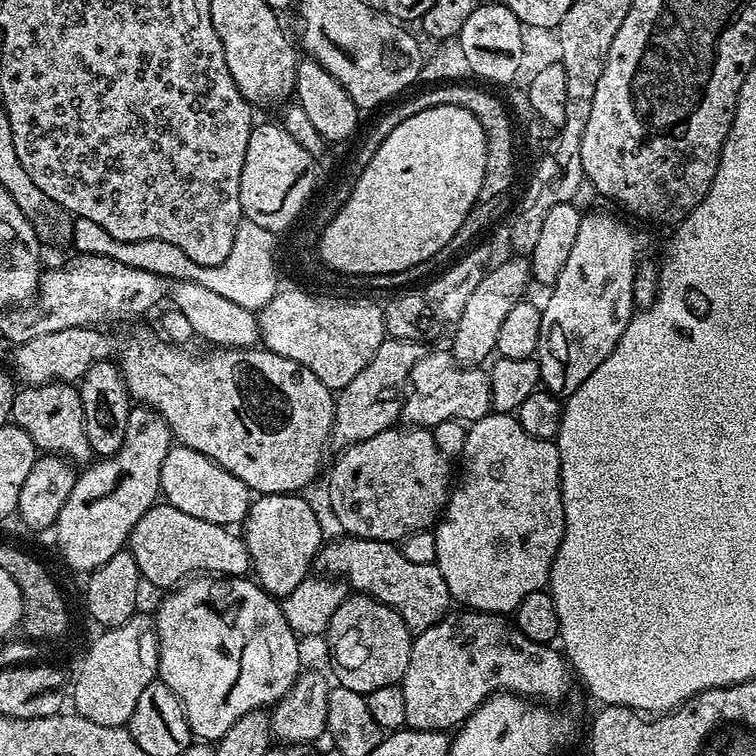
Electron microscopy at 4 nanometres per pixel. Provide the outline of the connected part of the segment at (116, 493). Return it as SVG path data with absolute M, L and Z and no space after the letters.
M129 407L124 445L114 455L89 463L77 475L74 490L70 490L70 498L66 498L66 506L62 506L56 519L54 533L56 532L56 540L60 543L60 552L74 571L81 574L93 572L110 562L114 554L125 551L128 536L134 526L138 526L138 518L142 518L142 514L146 514L146 510L150 510L161 495L162 462L166 462L166 454L173 447L174 437L167 422L153 408Z

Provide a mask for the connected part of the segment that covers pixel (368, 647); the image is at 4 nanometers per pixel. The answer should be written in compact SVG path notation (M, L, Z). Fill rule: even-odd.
M347 595L329 620L326 637L329 657L334 664L336 660L335 683L339 687L367 694L403 680L414 636L402 617L376 597Z

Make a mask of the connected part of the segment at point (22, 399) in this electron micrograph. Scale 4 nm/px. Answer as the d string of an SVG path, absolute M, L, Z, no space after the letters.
M52 380L49 384L21 387L12 403L11 423L26 430L41 453L62 456L76 466L87 465L93 459L82 418L80 389L75 383Z

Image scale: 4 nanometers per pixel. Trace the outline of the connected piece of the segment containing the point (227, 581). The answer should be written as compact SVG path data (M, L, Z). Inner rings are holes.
M200 574L183 581L165 596L168 597L154 611L156 637L160 643L158 678L170 686L182 702L186 722L197 741L220 740L242 714L275 706L300 677L298 636L287 624L281 605L255 579Z

